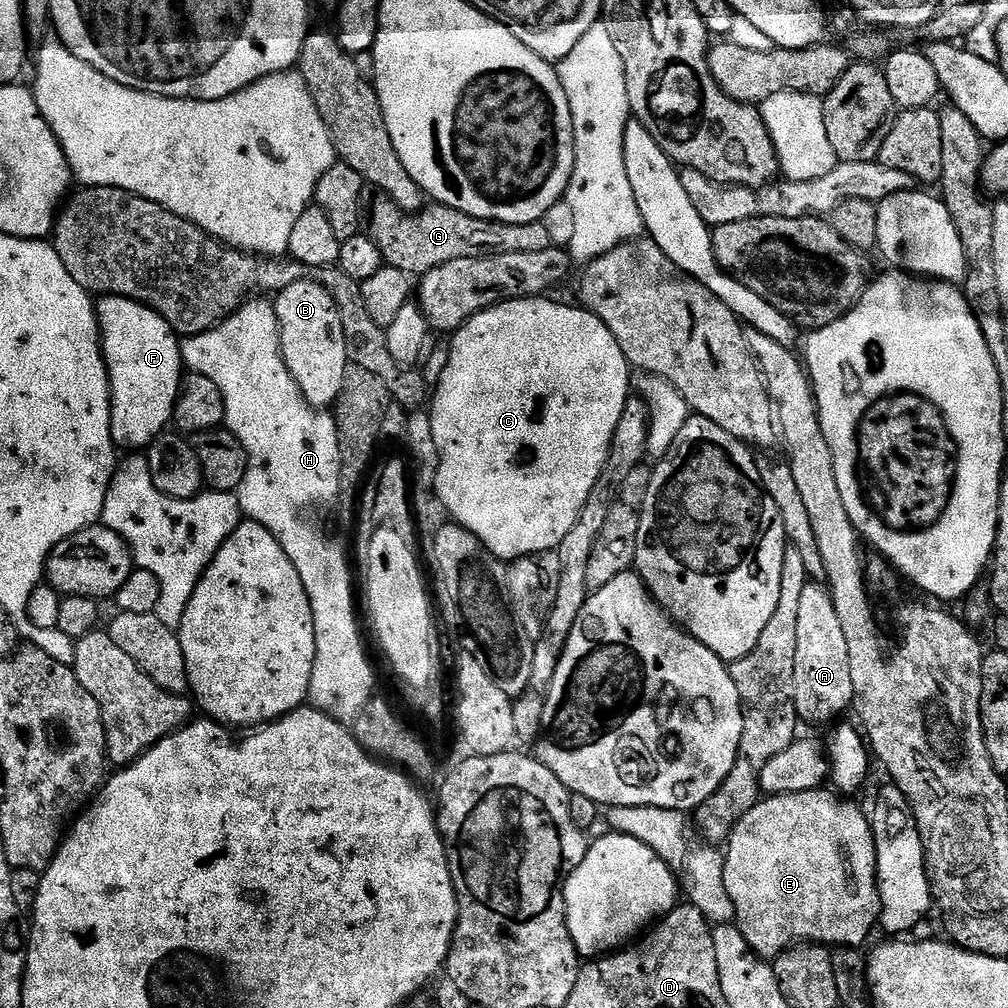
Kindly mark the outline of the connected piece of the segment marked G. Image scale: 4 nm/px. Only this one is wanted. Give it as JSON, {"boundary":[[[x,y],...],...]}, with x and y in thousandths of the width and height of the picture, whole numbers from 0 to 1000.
{"boundary":[[[376,188],[364,195],[360,221],[363,232],[376,245],[384,265],[403,268],[410,276],[454,256],[531,252],[534,248],[549,245],[546,228],[535,218],[525,222],[496,222],[492,218],[470,216],[466,212],[458,212],[458,208],[434,201],[410,212],[395,204],[387,192]]]}

